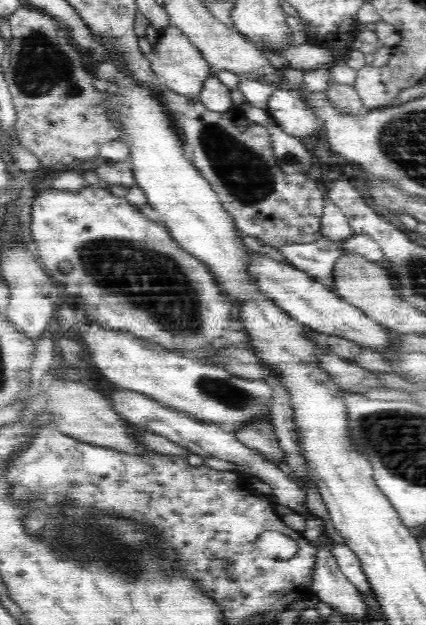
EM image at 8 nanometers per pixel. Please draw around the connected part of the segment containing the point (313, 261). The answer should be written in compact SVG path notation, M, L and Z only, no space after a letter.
M322 236L311 245L285 245L280 252L289 264L306 272L329 289L334 288L334 264L337 262L337 250L340 242L328 236Z

